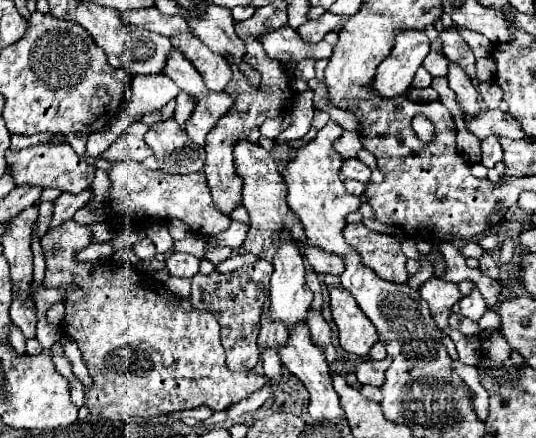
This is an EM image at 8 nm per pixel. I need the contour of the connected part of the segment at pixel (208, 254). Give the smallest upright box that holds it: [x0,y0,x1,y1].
[204,239,232,266]

